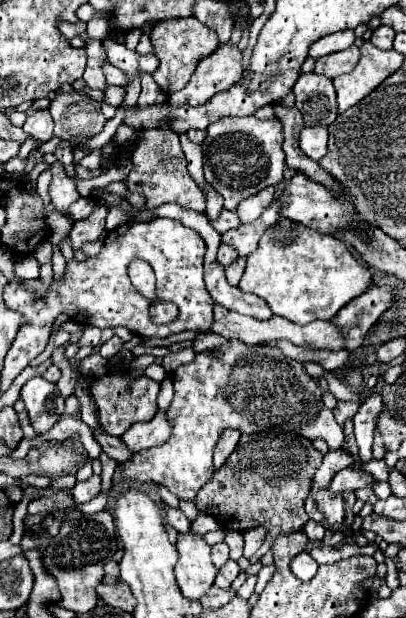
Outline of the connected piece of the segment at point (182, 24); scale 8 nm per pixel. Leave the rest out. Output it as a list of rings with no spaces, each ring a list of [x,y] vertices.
[[[186,17],[186,19],[166,19],[166,21],[158,21],[156,27],[150,33],[150,41],[154,47],[154,55],[158,57],[158,67],[152,73],[154,81],[158,83],[158,87],[172,95],[176,91],[180,91],[192,77],[196,63],[200,59],[204,59],[206,55],[214,53],[218,47],[218,35],[216,31],[210,31],[206,25],[202,25],[200,21],[196,21],[194,17]]]

